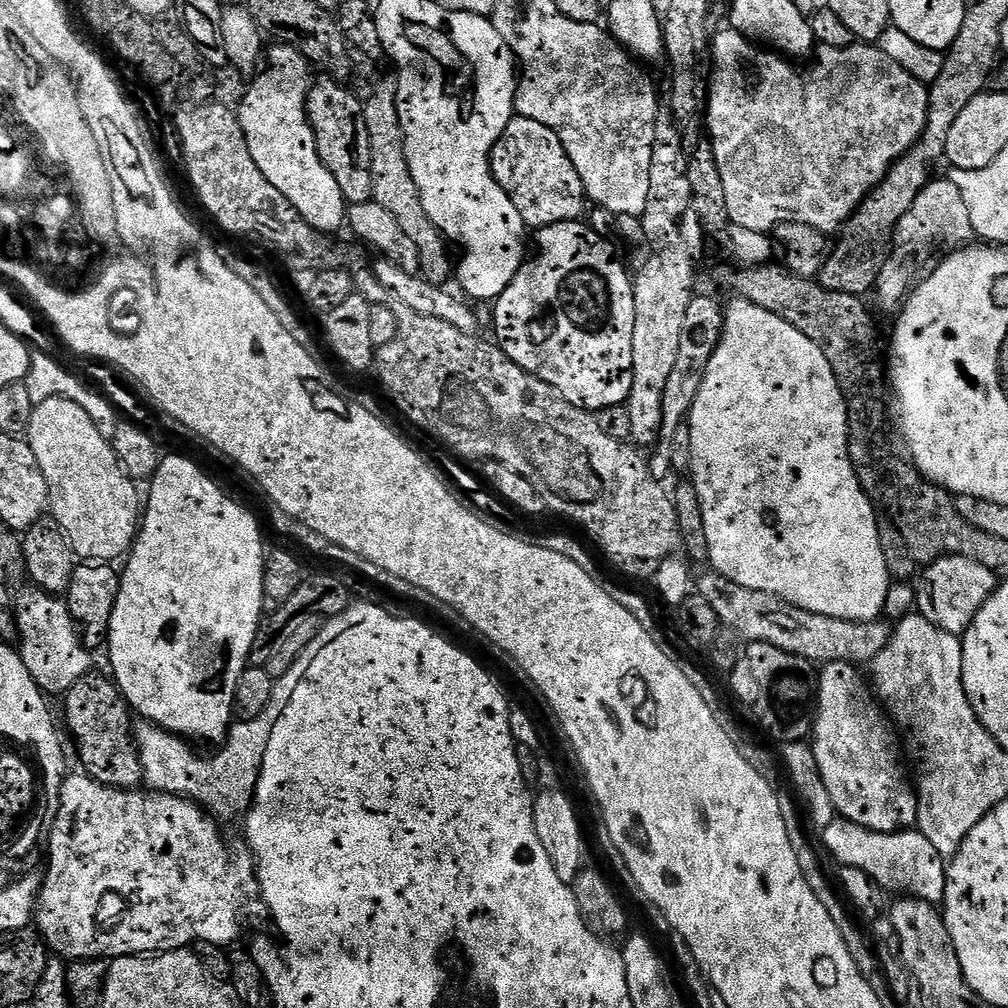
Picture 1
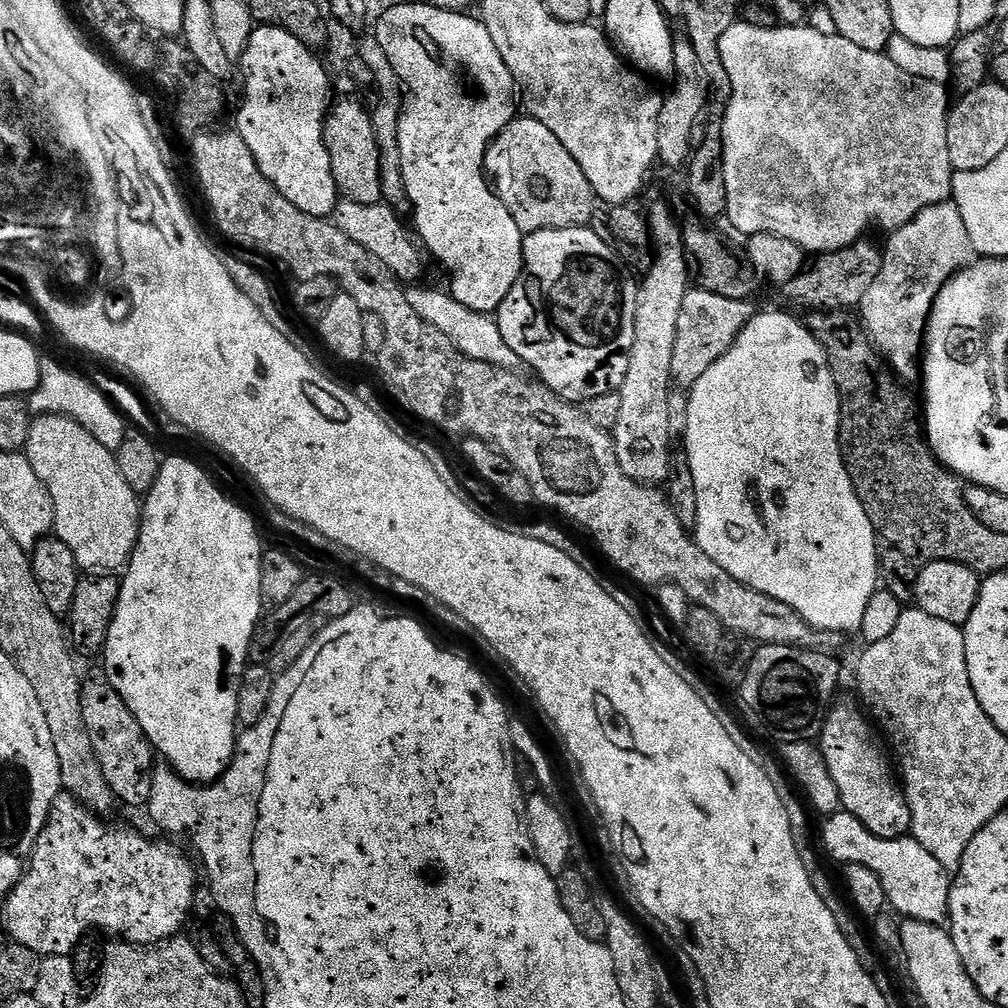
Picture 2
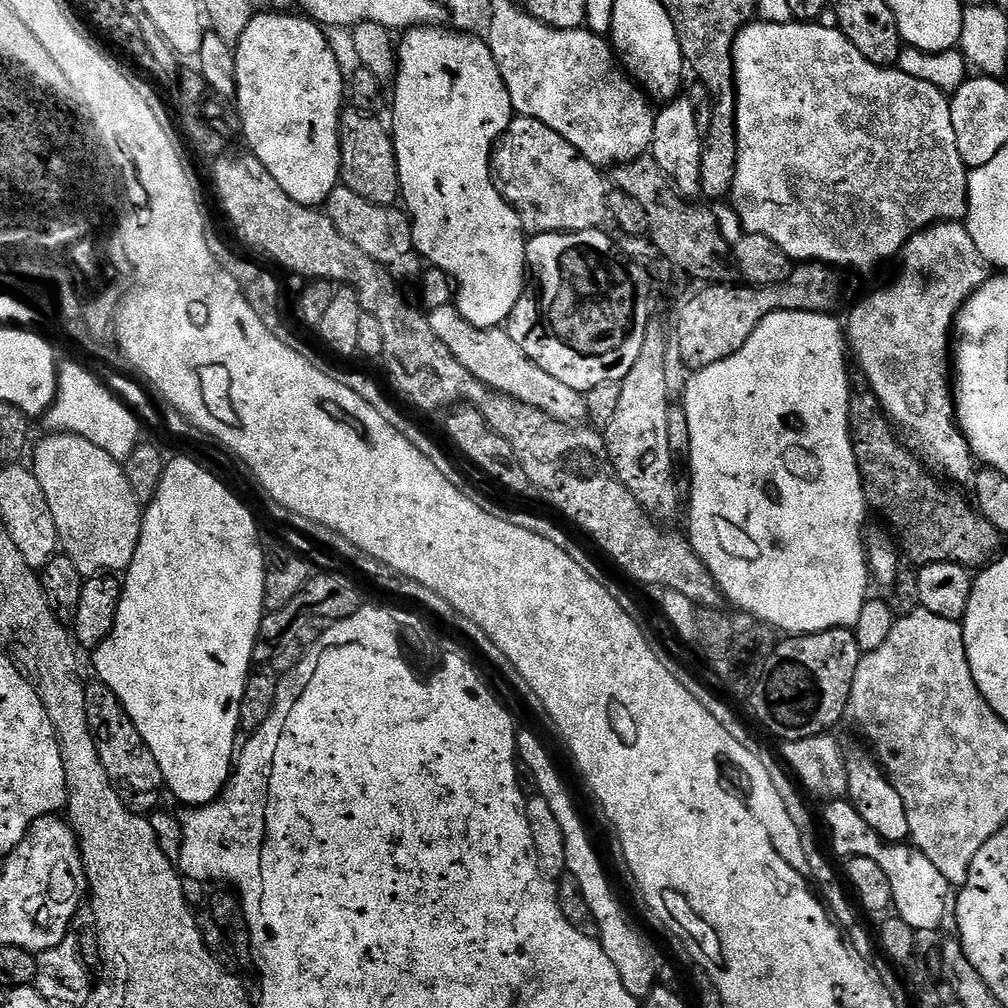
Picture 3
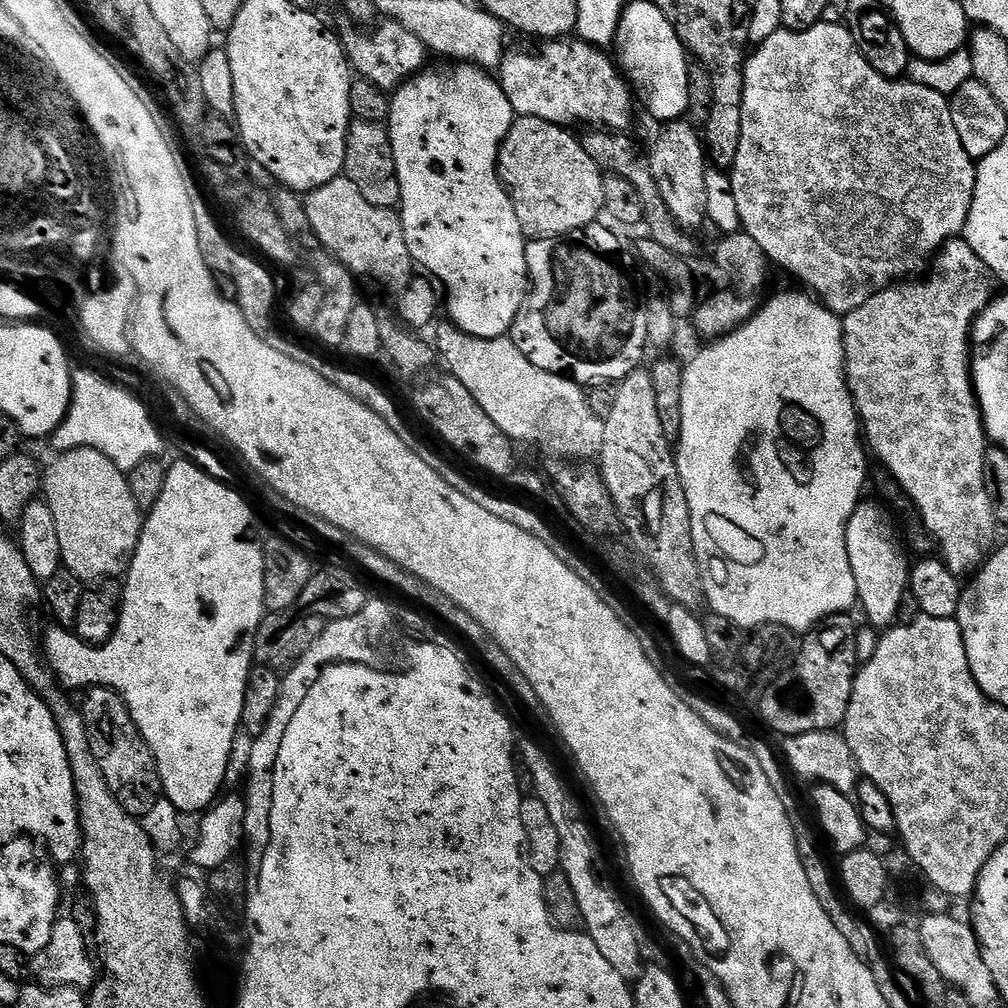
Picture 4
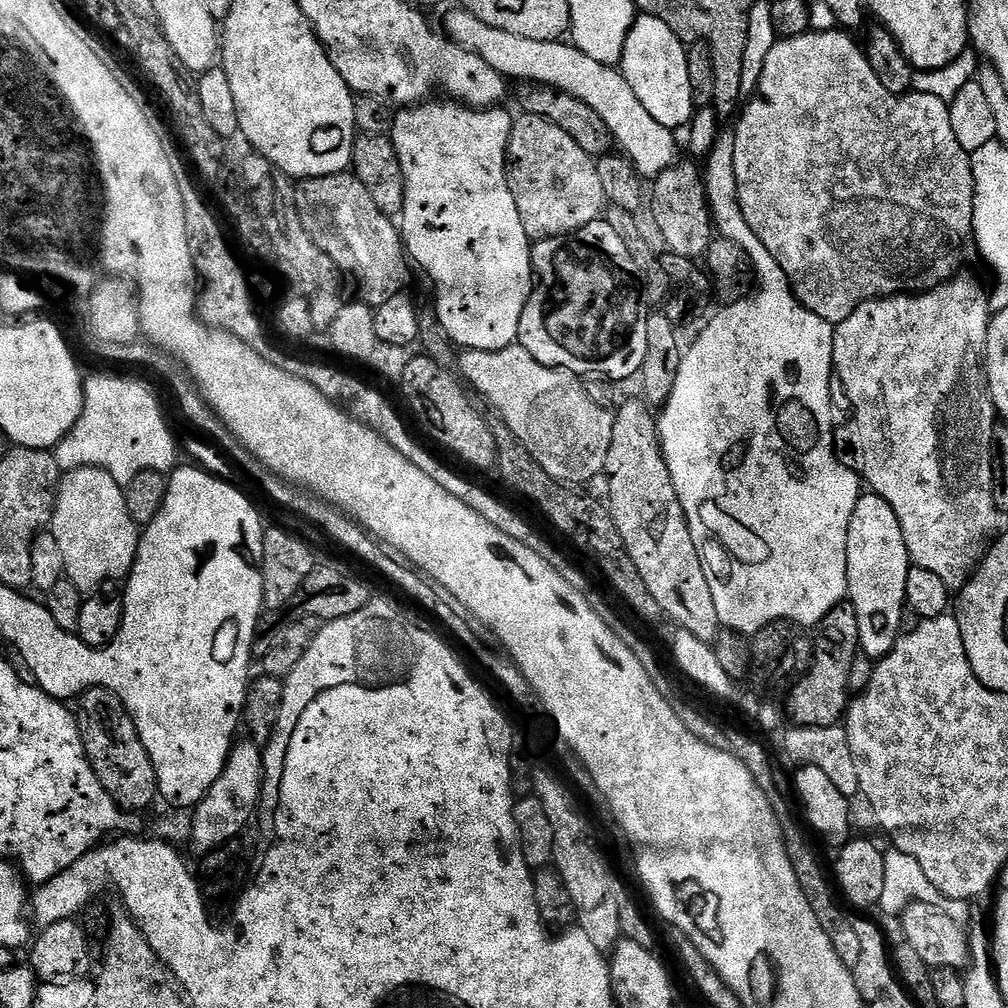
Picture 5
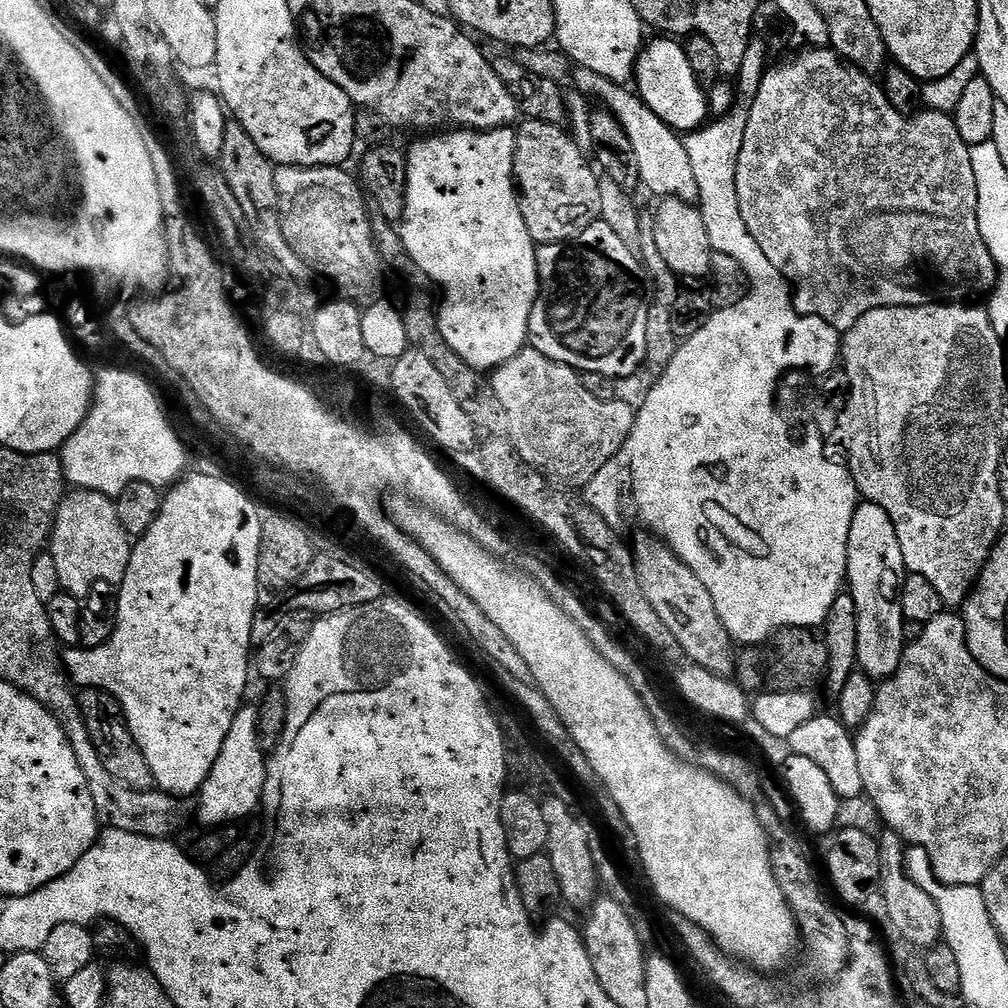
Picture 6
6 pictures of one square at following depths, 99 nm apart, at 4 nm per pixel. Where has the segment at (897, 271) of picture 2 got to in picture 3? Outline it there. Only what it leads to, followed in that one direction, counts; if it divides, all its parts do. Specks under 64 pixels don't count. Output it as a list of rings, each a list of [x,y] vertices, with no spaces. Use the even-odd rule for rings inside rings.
[[[960,222],[931,224],[929,228],[916,232],[904,243],[898,263],[900,273],[896,280],[890,281],[885,288],[870,293],[865,300],[860,300],[853,306],[848,324],[846,320],[846,344],[851,355],[852,352],[856,355],[856,360],[868,379],[867,387],[876,395],[884,415],[898,429],[907,447],[933,473],[941,477],[949,476],[950,479],[967,485],[974,475],[974,457],[956,419],[954,384],[950,379],[950,333],[960,307],[988,281],[990,266],[986,258],[978,254],[974,238],[970,238],[967,227]]]

